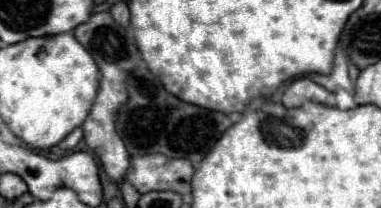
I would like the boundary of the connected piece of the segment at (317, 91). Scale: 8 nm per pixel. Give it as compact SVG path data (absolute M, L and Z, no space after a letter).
M295 78L287 86L287 90L281 98L281 104L285 108L297 108L297 106L303 106L305 102L319 102L325 106L335 106L335 94L331 94L323 86L311 82L309 78Z

